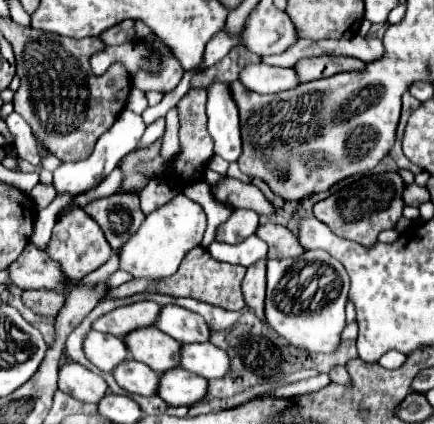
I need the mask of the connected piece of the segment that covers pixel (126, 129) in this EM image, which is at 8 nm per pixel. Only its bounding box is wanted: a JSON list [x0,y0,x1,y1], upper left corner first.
[54,114,146,195]

